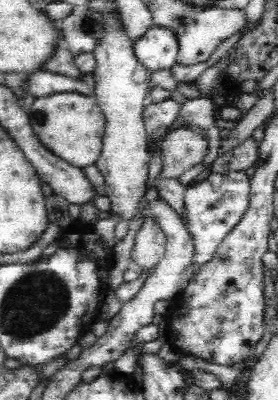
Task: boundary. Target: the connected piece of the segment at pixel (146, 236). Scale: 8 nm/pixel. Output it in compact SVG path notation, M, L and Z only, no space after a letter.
M147 219L141 225L141 229L135 236L135 246L131 252L131 260L137 264L141 272L149 272L151 268L163 259L165 254L165 237L159 230L159 226Z

